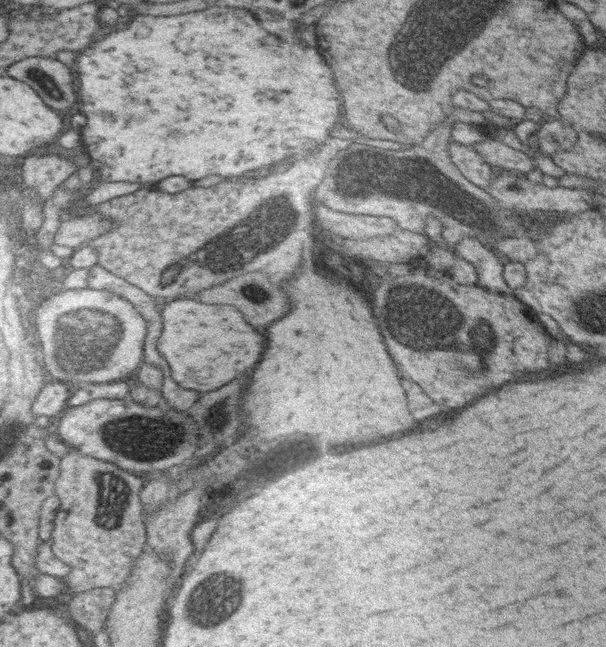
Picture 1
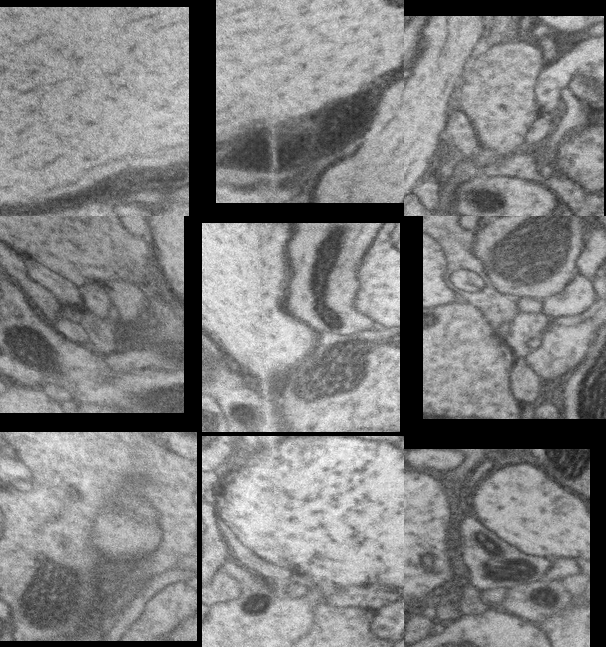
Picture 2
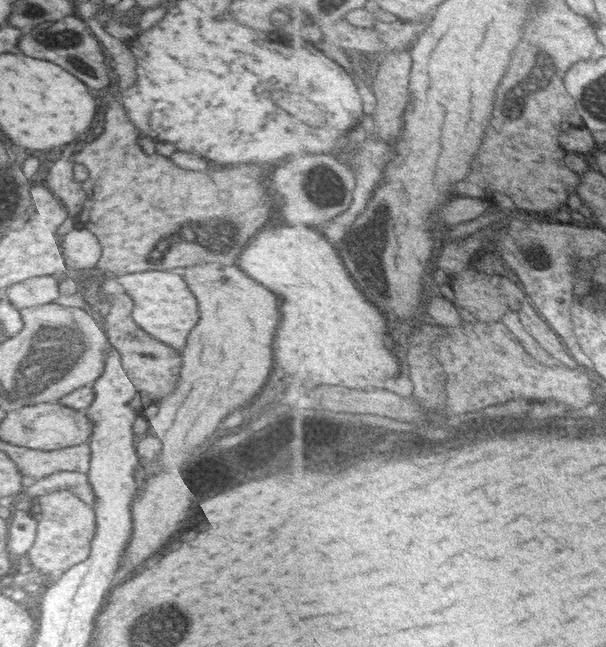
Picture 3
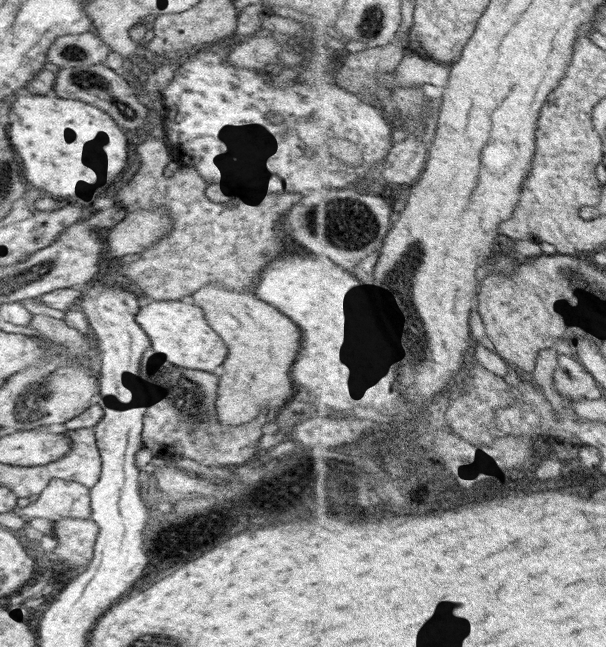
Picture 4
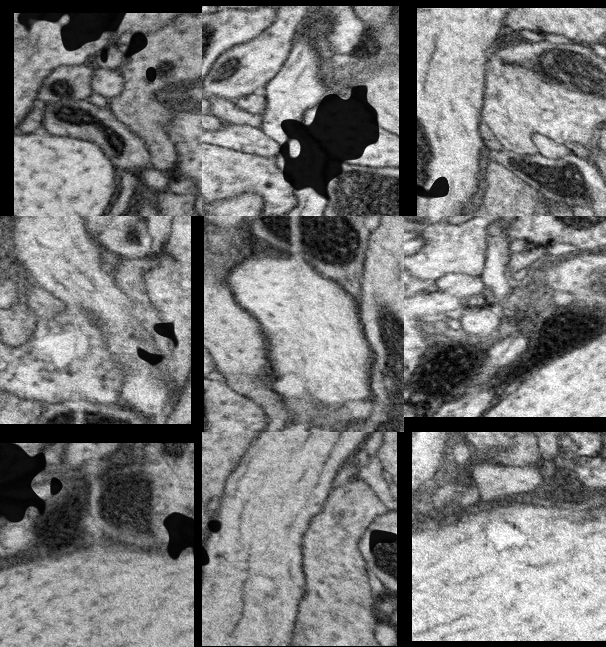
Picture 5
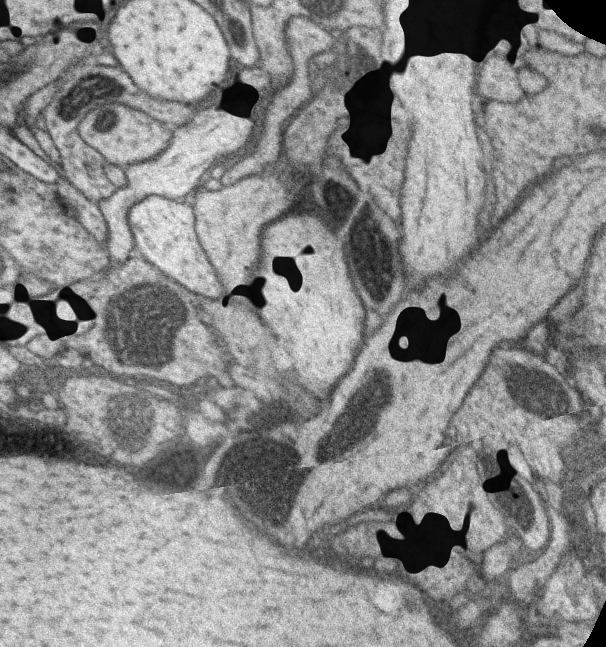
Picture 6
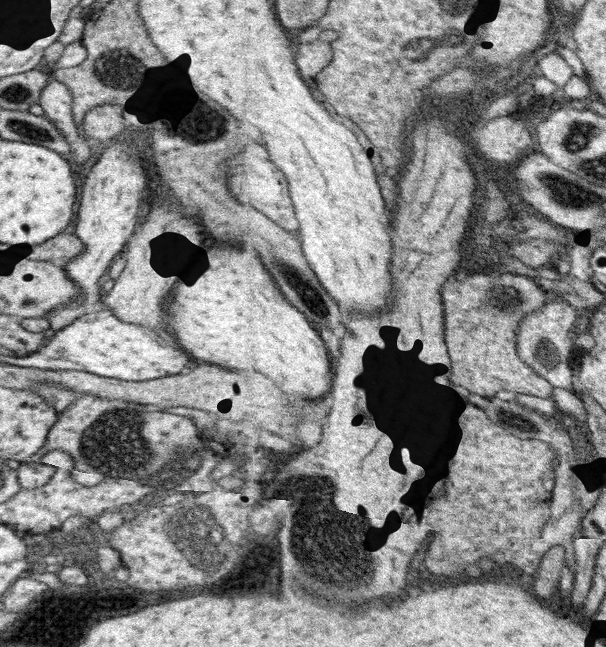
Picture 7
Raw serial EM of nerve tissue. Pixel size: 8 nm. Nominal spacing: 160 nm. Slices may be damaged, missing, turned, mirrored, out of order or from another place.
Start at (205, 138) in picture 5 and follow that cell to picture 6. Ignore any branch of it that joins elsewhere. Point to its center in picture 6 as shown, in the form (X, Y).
(88, 214)

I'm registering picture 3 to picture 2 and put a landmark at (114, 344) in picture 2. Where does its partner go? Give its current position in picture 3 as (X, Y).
(434, 242)

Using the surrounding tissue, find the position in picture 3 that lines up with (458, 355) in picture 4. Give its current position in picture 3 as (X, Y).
(436, 320)

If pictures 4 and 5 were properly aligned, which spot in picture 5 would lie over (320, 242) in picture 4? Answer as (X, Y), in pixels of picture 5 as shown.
(295, 247)

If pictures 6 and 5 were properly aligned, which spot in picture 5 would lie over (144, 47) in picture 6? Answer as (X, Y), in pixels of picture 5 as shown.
(41, 202)

